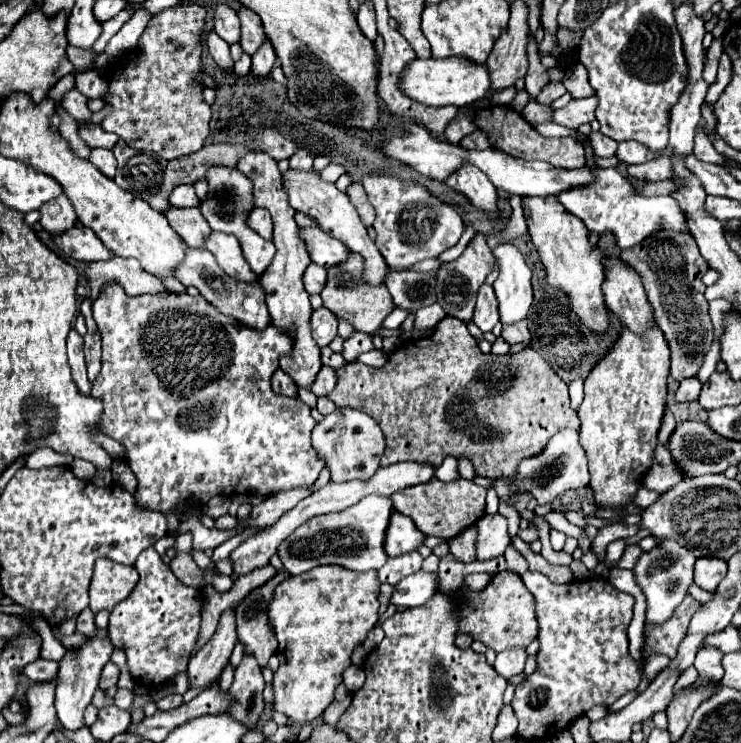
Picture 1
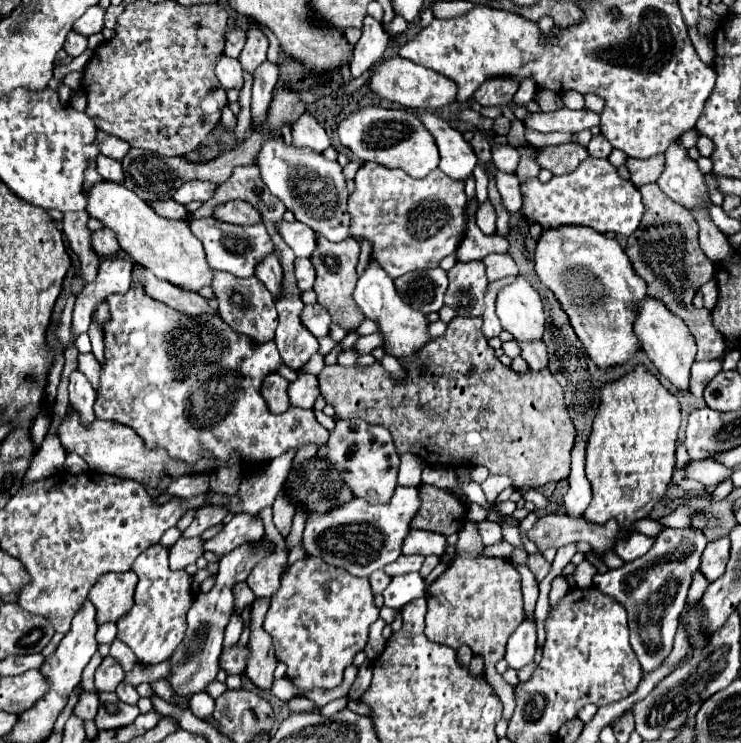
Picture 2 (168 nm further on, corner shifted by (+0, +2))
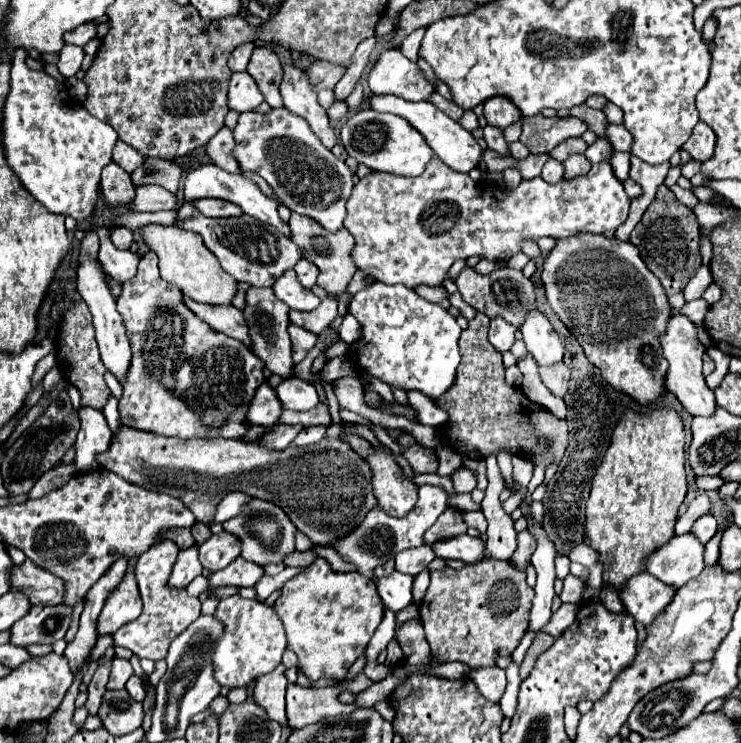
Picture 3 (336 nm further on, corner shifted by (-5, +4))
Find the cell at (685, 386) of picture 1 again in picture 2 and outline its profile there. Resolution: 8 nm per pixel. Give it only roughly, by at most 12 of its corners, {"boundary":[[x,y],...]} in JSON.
{"boundary":[[722,359],[692,365],[690,393],[702,397],[704,385],[722,371]]}

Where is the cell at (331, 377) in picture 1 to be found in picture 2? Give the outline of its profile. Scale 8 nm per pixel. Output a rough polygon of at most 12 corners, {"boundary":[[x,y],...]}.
{"boundary":[[300,373],[288,385],[292,407],[312,409],[318,379]]}

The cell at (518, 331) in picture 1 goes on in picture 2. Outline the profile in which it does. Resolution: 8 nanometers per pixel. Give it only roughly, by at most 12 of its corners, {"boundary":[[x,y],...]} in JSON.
{"boundary":[[520,343],[522,359],[530,369],[548,367],[544,343]]}

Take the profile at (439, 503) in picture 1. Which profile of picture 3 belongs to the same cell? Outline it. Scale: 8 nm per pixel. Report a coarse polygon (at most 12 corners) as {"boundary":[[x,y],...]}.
{"boundary":[[447,507],[425,531],[425,543],[467,531],[463,513]]}

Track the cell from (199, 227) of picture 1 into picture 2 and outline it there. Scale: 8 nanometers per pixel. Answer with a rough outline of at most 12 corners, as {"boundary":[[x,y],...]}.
{"boundary":[[174,199],[146,201],[160,217],[182,221],[186,207]]}

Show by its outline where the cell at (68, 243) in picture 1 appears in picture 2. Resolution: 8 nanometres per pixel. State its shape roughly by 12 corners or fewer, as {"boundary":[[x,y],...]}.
{"boundary":[[114,231],[92,233],[92,245],[100,257],[120,251]]}

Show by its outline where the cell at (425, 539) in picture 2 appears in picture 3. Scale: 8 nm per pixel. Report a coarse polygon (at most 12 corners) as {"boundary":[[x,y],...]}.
{"boundary":[[471,535],[431,543],[441,559],[477,563],[485,545]]}

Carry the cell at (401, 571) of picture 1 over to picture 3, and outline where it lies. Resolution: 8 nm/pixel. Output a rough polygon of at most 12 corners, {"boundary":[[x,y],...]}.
{"boundary":[[431,547],[401,551],[395,569],[417,575],[435,559]]}

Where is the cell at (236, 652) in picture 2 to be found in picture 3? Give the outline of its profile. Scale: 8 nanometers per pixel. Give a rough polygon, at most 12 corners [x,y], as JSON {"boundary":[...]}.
{"boundary":[[231,595],[215,617],[215,679],[241,687],[285,651],[273,607]]}

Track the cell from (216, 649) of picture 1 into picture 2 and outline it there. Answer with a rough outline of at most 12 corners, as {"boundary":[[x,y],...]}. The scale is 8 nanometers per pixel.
{"boundary":[[244,581],[234,585],[236,611],[244,611],[256,599]]}

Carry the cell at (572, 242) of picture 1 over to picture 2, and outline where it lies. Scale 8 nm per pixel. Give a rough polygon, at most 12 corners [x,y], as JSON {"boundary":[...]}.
{"boundary":[[544,231],[536,275],[602,367],[640,351],[646,281],[616,239]]}

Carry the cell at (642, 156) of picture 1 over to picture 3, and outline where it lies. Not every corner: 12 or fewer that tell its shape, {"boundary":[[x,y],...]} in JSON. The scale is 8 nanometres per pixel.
{"boundary":[[615,151],[611,167],[625,181],[629,175],[629,153]]}

